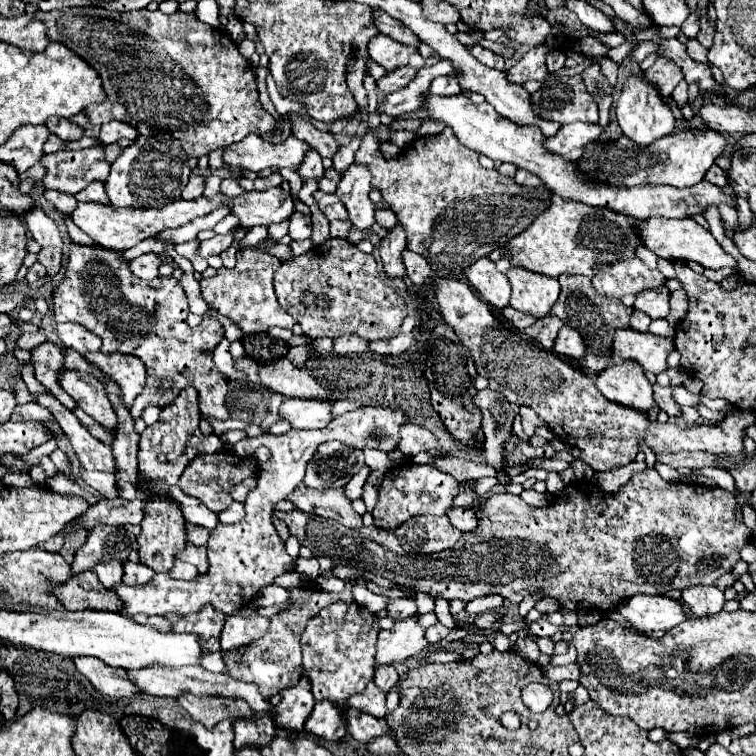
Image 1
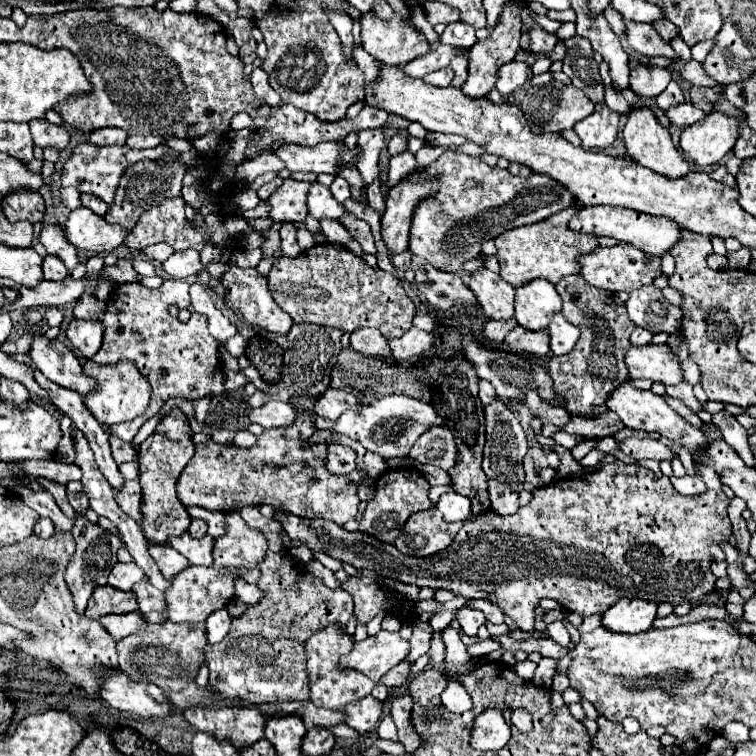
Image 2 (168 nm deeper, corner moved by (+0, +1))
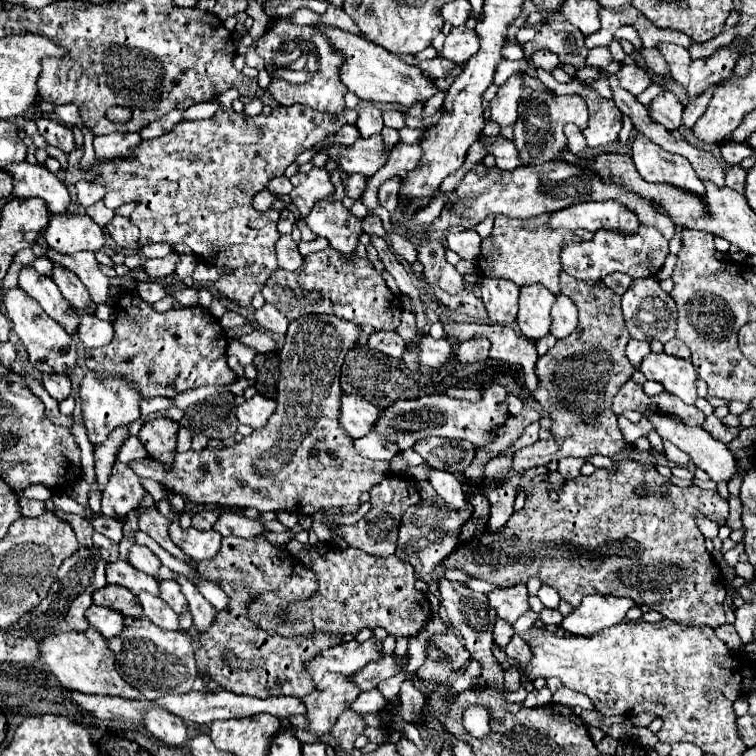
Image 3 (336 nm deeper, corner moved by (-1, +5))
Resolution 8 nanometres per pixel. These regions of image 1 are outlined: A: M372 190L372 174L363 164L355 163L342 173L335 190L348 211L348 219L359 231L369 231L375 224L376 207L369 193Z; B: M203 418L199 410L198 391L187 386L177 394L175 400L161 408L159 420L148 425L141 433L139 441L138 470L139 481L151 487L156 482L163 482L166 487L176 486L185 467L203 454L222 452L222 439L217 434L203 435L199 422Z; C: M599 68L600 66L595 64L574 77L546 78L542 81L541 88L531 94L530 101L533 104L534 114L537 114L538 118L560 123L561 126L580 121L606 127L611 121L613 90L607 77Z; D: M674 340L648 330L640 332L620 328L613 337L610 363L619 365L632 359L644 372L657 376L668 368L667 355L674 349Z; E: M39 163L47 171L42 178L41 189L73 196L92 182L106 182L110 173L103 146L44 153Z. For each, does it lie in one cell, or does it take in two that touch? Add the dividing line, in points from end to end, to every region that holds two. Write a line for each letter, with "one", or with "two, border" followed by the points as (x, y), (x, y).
A: one
B: one
C: two, border (580, 74), (585, 89), (593, 97), (597, 105), (598, 123)
D: one
E: one

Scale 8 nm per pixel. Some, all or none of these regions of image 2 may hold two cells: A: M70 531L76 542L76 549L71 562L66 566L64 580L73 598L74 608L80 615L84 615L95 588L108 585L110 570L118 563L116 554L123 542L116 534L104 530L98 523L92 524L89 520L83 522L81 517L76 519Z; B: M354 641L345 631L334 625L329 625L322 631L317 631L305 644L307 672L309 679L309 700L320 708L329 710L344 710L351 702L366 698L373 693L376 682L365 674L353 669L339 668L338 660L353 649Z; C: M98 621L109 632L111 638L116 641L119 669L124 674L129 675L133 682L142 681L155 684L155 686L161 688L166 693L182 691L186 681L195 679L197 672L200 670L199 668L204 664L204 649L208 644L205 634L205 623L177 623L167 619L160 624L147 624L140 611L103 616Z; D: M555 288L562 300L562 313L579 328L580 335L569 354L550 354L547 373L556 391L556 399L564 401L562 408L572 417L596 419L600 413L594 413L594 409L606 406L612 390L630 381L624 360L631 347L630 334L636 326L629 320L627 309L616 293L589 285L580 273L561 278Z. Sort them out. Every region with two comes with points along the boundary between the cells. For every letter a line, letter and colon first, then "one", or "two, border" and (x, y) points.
A: one
B: one
C: two, border (146, 624), (137, 631), (129, 633), (116, 641)
D: one

